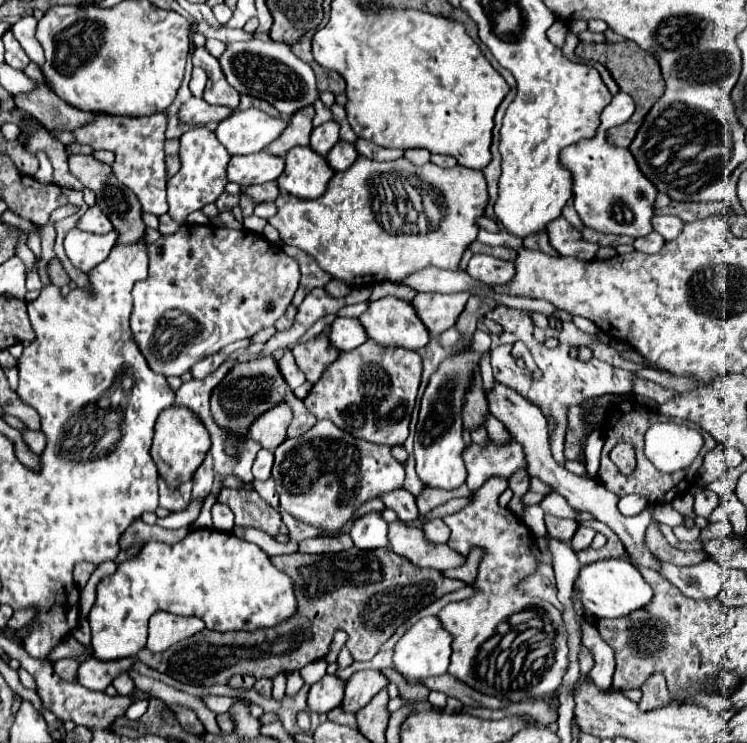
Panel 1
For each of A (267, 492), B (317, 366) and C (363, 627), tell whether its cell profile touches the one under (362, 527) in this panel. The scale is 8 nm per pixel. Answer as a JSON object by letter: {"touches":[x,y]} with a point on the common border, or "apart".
{"A":"apart","B":"apart","C":{"touches":[369,549]}}

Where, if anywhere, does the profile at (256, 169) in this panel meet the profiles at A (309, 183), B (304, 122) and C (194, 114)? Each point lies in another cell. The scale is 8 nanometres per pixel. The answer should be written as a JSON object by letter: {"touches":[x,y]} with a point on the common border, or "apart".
{"A":{"touches":[283,168]},"B":{"touches":[274,155]},"C":"apart"}

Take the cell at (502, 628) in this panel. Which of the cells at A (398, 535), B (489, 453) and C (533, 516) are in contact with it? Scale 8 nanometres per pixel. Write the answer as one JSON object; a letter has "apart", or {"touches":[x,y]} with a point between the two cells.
{"A":{"touches":[455,550]},"B":{"touches":[489,479]},"C":{"touches":[528,527]}}

